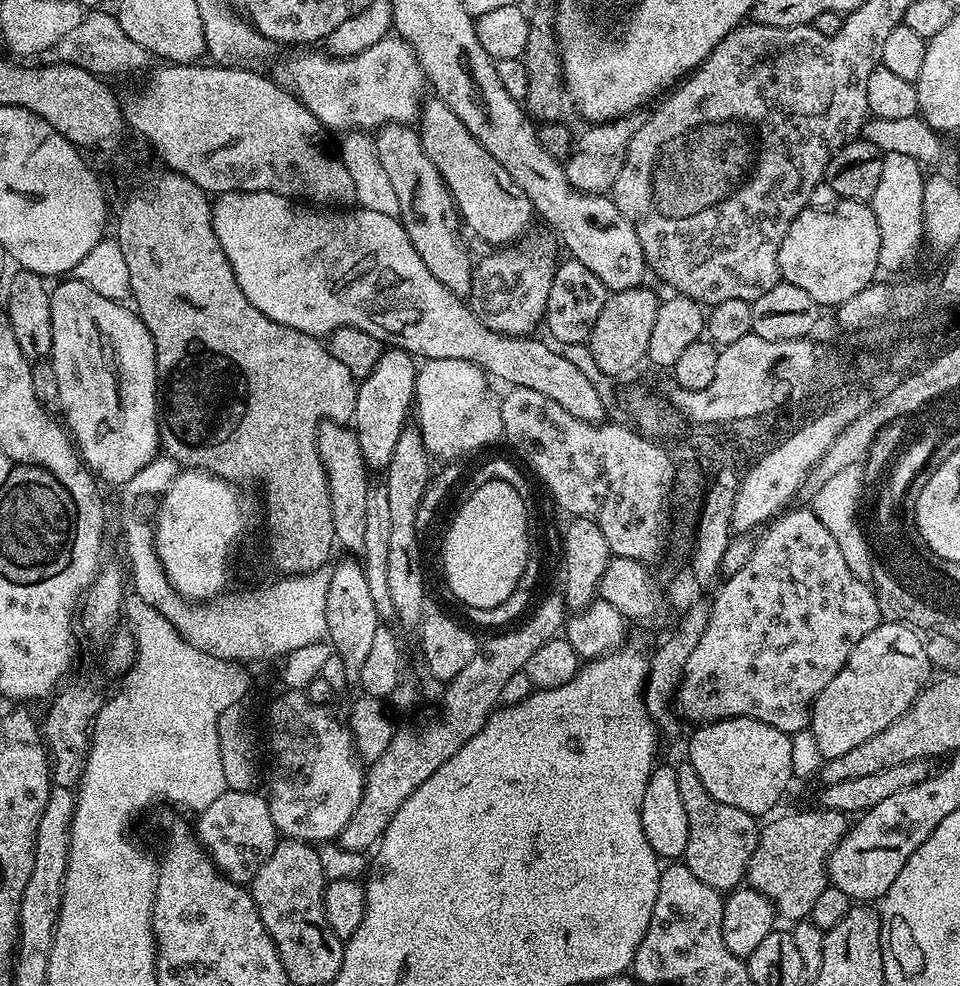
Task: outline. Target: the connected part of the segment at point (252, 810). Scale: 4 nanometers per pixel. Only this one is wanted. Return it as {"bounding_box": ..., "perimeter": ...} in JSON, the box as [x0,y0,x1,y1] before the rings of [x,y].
{"bounding_box":[194,790,278,885],"perimeter":[[[225,790],[221,796],[214,798],[210,806],[206,806],[204,812],[199,813],[197,824],[194,824],[194,832],[203,849],[212,858],[221,876],[233,880],[235,884],[251,885],[252,879],[258,874],[262,862],[274,854],[278,843],[278,833],[274,826],[274,818],[270,818],[270,806],[267,799],[259,791],[234,792]]]}

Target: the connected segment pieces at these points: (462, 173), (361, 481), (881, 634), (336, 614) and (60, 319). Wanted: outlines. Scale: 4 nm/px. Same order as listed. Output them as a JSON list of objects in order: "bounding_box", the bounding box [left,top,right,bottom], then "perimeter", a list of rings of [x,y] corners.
[{"bounding_box":[418,98,534,246],"perimeter":[[[439,98],[425,99],[418,117],[418,131],[422,150],[426,150],[426,158],[438,166],[438,174],[442,174],[463,227],[492,244],[488,246],[517,243],[534,221],[530,198],[522,194],[510,174],[502,170],[500,163],[472,137],[470,130],[462,126],[458,114],[454,114],[454,110]]]},{"bounding_box":[316,422,370,554],"perimeter":[[[327,422],[321,423],[316,429],[316,445],[318,446],[318,454],[322,460],[322,466],[326,470],[326,478],[328,479],[328,489],[330,490],[330,510],[334,514],[334,530],[336,531],[336,544],[339,547],[344,547],[348,554],[360,554],[364,550],[364,535],[366,531],[366,498],[368,497],[368,490],[370,487],[370,481],[366,474],[368,474],[367,465],[364,460],[360,457],[360,447],[358,446],[358,438],[356,437],[355,431],[347,423],[344,424],[327,424]]]},{"bounding_box":[810,622,934,760],"perimeter":[[[882,622],[854,650],[834,678],[812,703],[810,729],[824,760],[838,758],[854,746],[874,738],[878,730],[886,730],[924,691],[933,675],[934,665],[929,660],[919,631],[905,624]]]},{"bounding_box":[326,558,382,677],"perimeter":[[[344,558],[335,561],[336,569],[331,569],[330,586],[326,592],[327,639],[335,652],[342,656],[349,677],[359,677],[362,662],[366,662],[370,645],[374,642],[374,630],[382,626],[378,610],[374,610],[374,598],[364,577],[364,565],[359,559]]]},{"bounding_box":[49,278,160,486],"perimeter":[[[64,278],[57,284],[60,285],[53,287],[49,296],[53,335],[50,363],[57,375],[58,406],[88,471],[101,481],[104,479],[108,484],[123,486],[127,480],[134,478],[138,470],[142,470],[142,466],[157,458],[160,448],[154,338],[150,338],[150,330],[146,330],[135,311],[121,301],[102,298],[102,294],[90,290],[86,282],[75,278]]]}]

